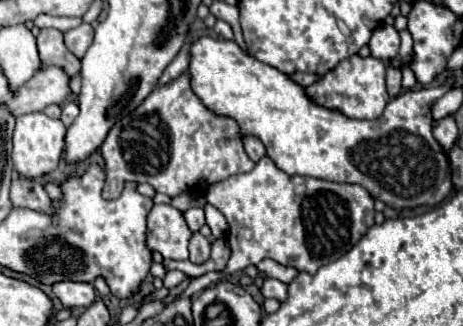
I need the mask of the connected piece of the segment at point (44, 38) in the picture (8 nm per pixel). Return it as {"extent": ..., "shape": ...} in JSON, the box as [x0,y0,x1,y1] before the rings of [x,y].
{"extent":[37,29,81,79],"shape":[[[41,29],[37,35],[37,51],[41,59],[41,69],[55,65],[73,79],[81,71],[81,61],[65,47],[63,33],[57,29]]]}

